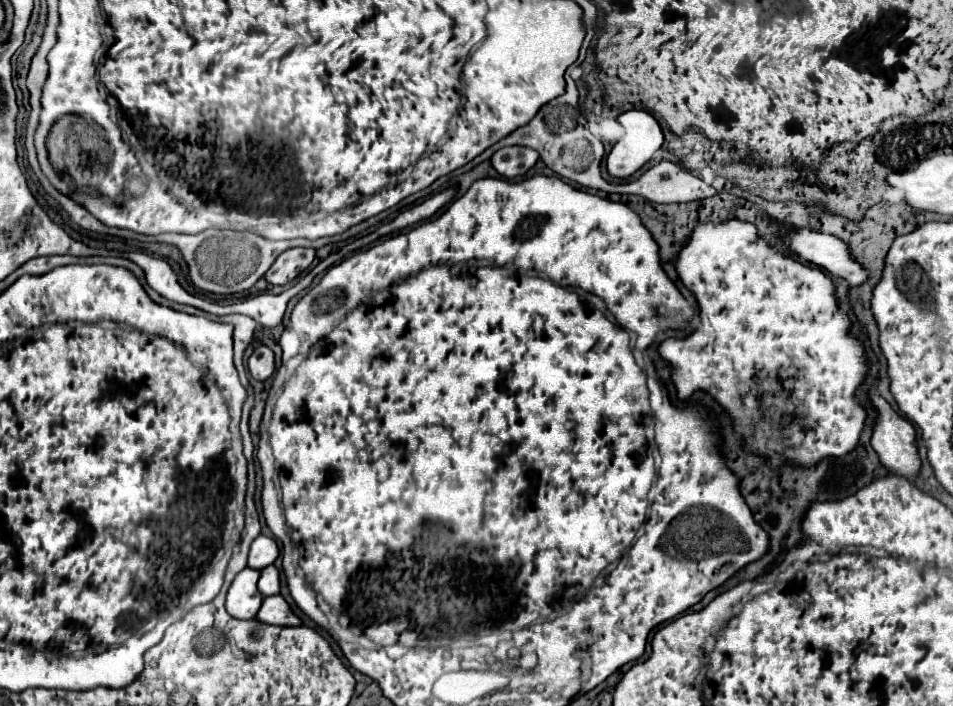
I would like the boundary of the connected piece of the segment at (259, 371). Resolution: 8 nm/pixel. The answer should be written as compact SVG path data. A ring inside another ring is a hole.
M258 346L248 358L248 372L254 380L268 380L274 368L274 352L268 346Z

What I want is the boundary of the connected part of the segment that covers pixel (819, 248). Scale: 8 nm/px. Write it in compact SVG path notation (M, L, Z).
M792 228L786 246L802 260L824 268L832 276L846 280L850 286L860 286L868 276L858 262L852 262L852 258L848 258L848 246L844 246L844 242L838 238L804 228Z

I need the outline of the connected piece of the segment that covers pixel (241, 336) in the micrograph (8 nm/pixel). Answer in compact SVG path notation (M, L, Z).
M240 314L224 316L224 322L228 322L228 324L234 326L234 366L236 366L236 370L238 370L238 376L240 376L242 386L244 386L246 392L250 394L252 388L250 388L248 374L246 374L244 364L242 364L242 354L244 354L246 346L250 344L252 334L254 334L254 328L256 328L258 324L256 324L252 318L248 318L248 316L240 316Z

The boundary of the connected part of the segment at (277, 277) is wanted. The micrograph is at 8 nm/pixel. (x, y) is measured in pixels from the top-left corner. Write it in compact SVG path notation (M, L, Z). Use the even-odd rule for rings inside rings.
M290 248L290 250L284 250L282 254L278 254L274 264L268 268L264 278L270 284L274 284L274 286L288 284L296 276L300 276L304 270L308 270L312 260L314 260L314 250L312 248Z

